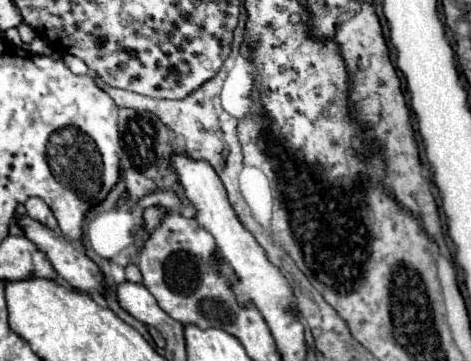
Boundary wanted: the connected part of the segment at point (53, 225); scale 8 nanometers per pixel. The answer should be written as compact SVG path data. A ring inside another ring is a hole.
M29 197L29 199L25 201L25 209L27 209L27 215L29 215L31 219L37 219L39 223L47 225L49 229L57 229L57 221L55 221L51 209L47 207L47 203L45 203L43 199L39 199L39 197Z

